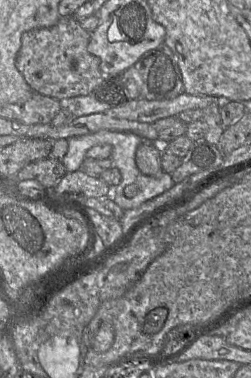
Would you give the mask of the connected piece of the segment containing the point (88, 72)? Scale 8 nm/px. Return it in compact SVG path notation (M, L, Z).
M63 17L52 27L25 31L21 36L21 48L16 57L16 67L35 93L56 100L91 95L106 79L100 70L100 60L88 51L90 33L81 27L74 17Z

